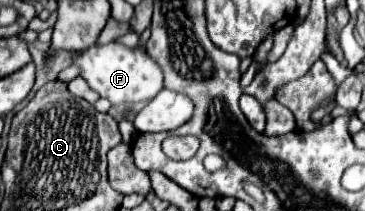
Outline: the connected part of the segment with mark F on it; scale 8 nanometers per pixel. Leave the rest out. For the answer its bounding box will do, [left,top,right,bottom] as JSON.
[74,43,162,105]

